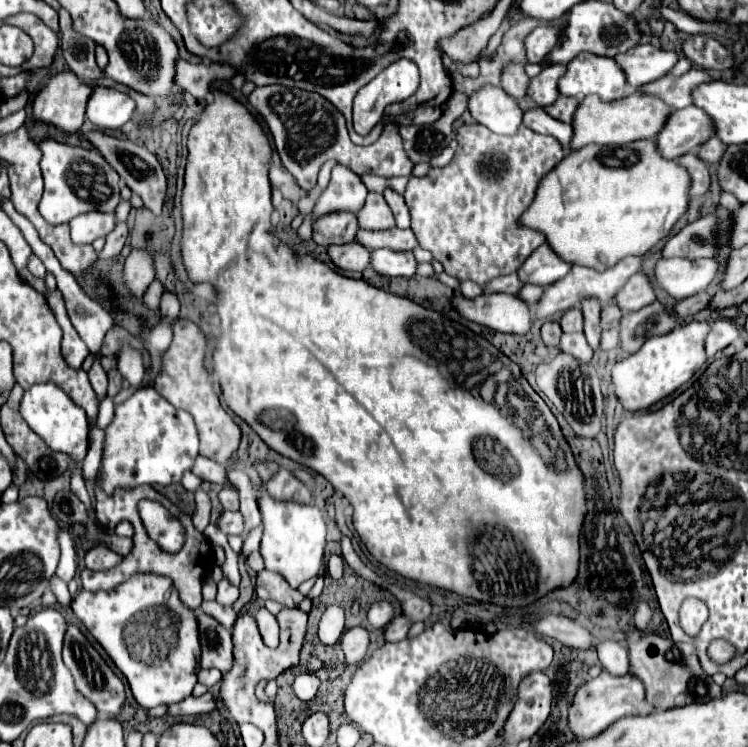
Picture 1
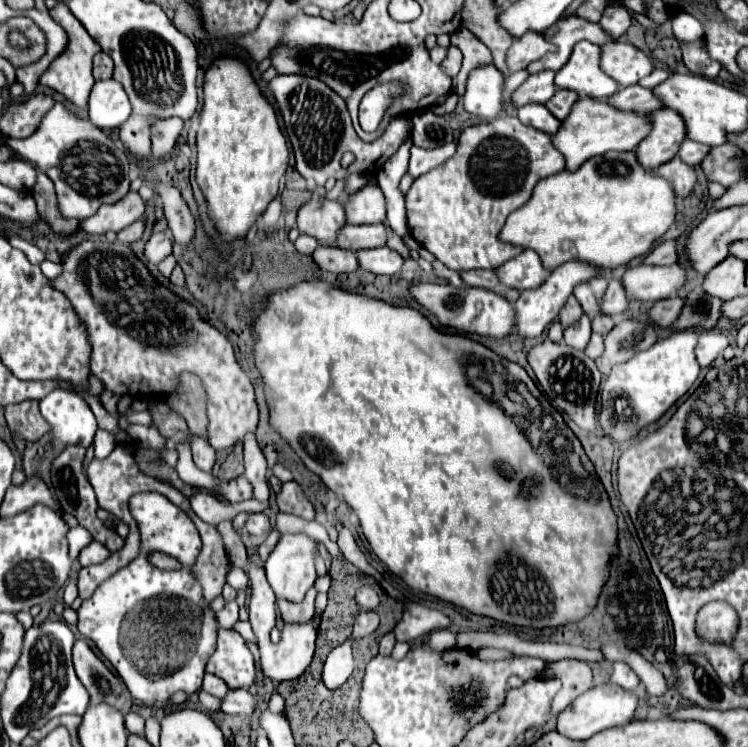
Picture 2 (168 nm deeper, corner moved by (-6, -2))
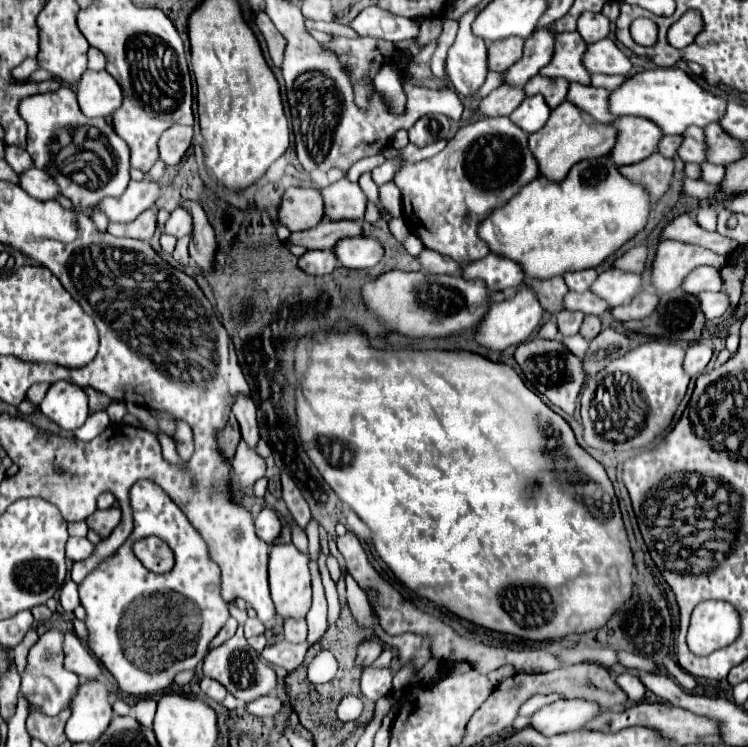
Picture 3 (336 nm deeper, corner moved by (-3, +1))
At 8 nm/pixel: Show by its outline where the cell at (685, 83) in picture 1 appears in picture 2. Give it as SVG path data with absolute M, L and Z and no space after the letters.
M633 84L633 86L627 86L627 88L619 90L607 102L613 104L615 108L635 110L635 112L653 112L653 110L665 108L665 104L661 104L661 100L653 94L653 90L643 88L639 84Z

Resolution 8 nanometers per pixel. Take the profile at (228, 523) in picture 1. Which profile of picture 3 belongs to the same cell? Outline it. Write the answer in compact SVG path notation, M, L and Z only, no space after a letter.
M264 507L258 515L256 515L256 535L266 541L266 543L272 543L282 531L282 521L278 517L276 511Z

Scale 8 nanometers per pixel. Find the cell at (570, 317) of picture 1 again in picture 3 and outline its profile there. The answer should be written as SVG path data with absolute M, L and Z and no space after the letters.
M552 277L552 279L524 279L524 285L532 289L540 297L540 305L544 305L546 311L558 313L562 311L562 297L568 293L568 287L562 277Z

